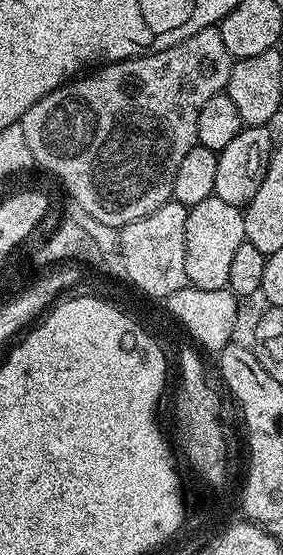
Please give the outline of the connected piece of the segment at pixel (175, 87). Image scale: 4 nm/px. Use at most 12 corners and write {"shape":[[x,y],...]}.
{"shape":[[221,28],[28,107],[34,165],[121,227],[173,198]]}

